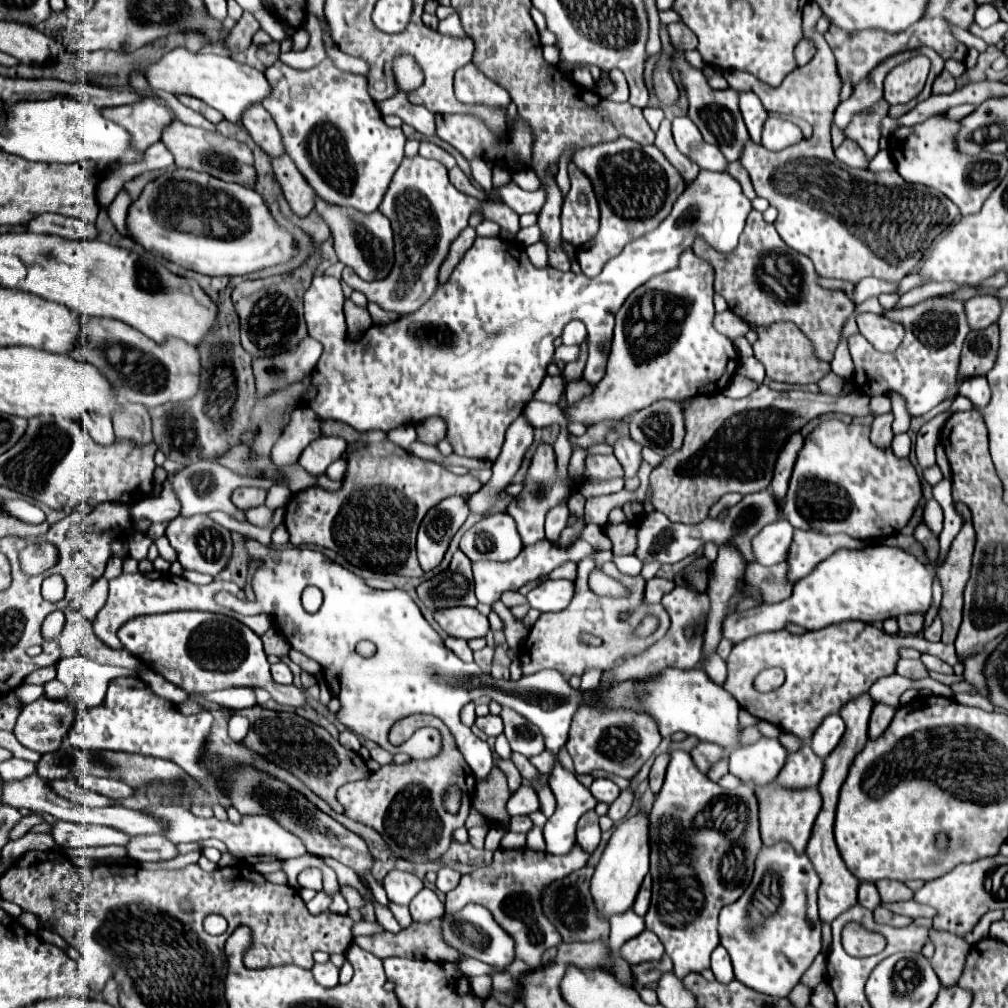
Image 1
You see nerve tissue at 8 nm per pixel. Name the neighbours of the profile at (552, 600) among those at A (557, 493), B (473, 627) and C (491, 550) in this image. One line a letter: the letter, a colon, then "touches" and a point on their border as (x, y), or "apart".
A: apart
B: apart
C: apart

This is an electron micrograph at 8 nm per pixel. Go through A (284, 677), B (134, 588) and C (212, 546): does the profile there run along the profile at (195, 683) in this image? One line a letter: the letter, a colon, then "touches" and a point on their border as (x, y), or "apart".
A: touches (275, 680)
B: touches (187, 610)
C: apart

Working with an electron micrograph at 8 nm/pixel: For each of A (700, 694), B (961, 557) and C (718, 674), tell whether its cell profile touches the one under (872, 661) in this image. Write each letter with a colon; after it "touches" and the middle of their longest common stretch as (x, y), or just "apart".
A: touches (732, 696)
B: touches (946, 643)
C: touches (727, 672)

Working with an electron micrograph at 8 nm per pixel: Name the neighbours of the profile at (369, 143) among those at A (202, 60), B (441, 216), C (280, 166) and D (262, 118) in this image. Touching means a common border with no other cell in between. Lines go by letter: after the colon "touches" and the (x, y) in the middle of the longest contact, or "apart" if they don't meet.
A: touches (269, 85)
B: touches (390, 182)
C: touches (300, 173)
D: touches (276, 126)

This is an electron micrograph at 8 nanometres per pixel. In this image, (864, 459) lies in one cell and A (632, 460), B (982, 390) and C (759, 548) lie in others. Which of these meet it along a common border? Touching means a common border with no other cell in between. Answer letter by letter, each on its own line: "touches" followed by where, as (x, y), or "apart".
A: apart
B: apart
C: touches (788, 521)

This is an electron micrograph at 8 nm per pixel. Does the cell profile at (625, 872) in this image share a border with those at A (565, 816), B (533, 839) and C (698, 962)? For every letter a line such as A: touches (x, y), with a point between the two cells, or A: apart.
A: apart
B: apart
C: touches (649, 843)

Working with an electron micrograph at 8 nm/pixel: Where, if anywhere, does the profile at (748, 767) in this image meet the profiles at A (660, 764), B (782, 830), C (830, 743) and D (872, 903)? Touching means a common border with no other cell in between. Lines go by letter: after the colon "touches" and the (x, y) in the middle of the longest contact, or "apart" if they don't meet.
A: apart
B: touches (763, 784)
C: apart
D: apart

